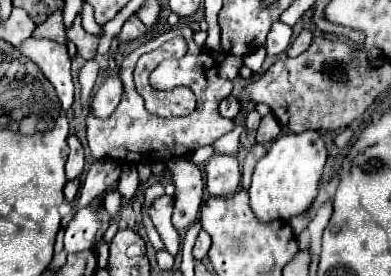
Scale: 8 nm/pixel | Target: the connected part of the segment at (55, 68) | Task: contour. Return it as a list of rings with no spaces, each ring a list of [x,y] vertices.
[[[28,38],[20,50],[40,66],[42,74],[56,88],[62,110],[68,112],[74,102],[74,82],[70,74],[70,58],[68,58],[66,46],[58,46],[56,42],[50,42],[50,40]]]

